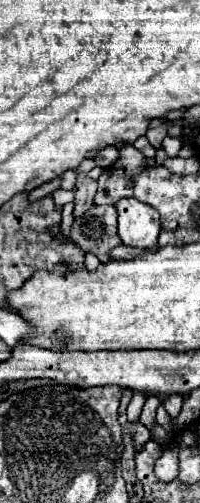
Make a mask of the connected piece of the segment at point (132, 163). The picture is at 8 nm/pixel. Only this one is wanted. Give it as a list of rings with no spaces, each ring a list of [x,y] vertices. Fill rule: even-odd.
[[[131,143],[119,149],[121,157],[113,163],[113,167],[105,167],[99,177],[99,189],[95,195],[97,205],[115,205],[121,197],[133,195],[133,175],[145,171],[147,157],[135,149]]]

